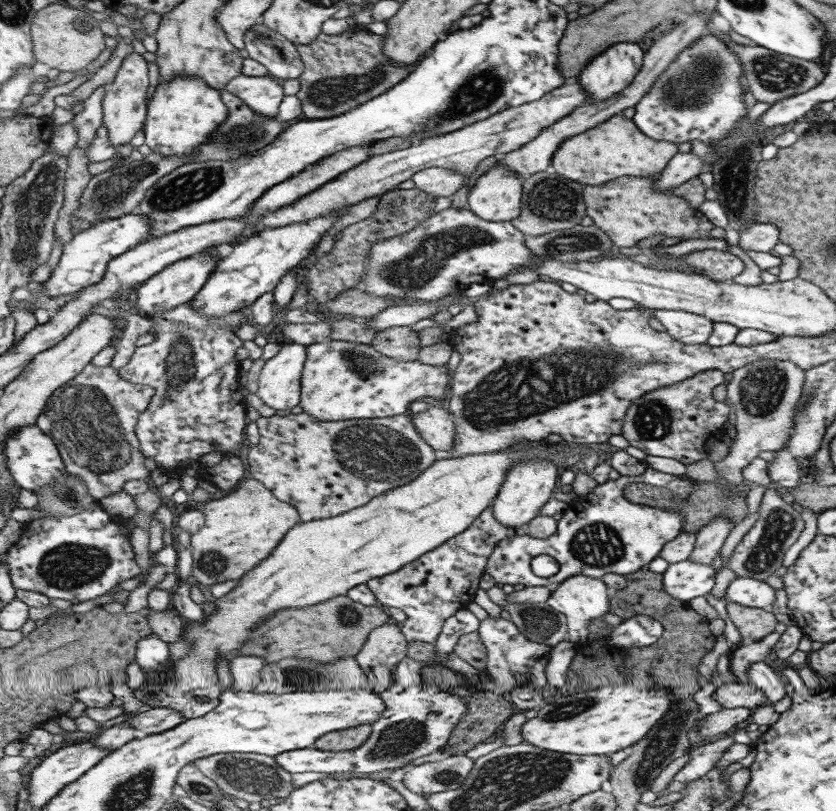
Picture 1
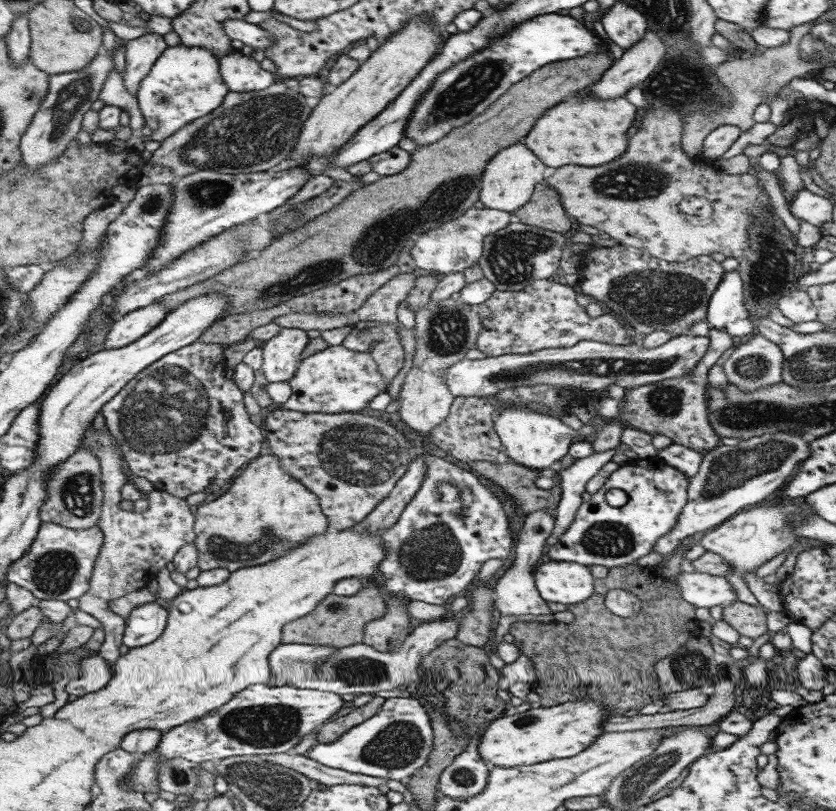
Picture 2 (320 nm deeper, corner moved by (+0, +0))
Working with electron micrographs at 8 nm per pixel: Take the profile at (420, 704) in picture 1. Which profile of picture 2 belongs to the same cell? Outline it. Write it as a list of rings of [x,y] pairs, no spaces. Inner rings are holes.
[[[412,695],[390,697],[373,718],[343,734],[341,740],[317,743],[303,755],[331,768],[400,781],[413,777],[427,764],[434,749],[434,738],[432,715],[420,699]]]

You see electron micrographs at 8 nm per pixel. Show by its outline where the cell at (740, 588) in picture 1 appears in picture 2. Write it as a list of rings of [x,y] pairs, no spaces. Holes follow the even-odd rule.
[[[680,572],[674,578],[681,599],[697,608],[708,610],[737,601],[735,589],[722,576],[699,572]]]

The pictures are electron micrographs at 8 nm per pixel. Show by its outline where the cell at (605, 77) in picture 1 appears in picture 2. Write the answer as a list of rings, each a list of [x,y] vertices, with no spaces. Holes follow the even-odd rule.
[[[615,1],[599,19],[598,29],[619,48],[632,47],[647,29],[645,17],[633,7]]]

